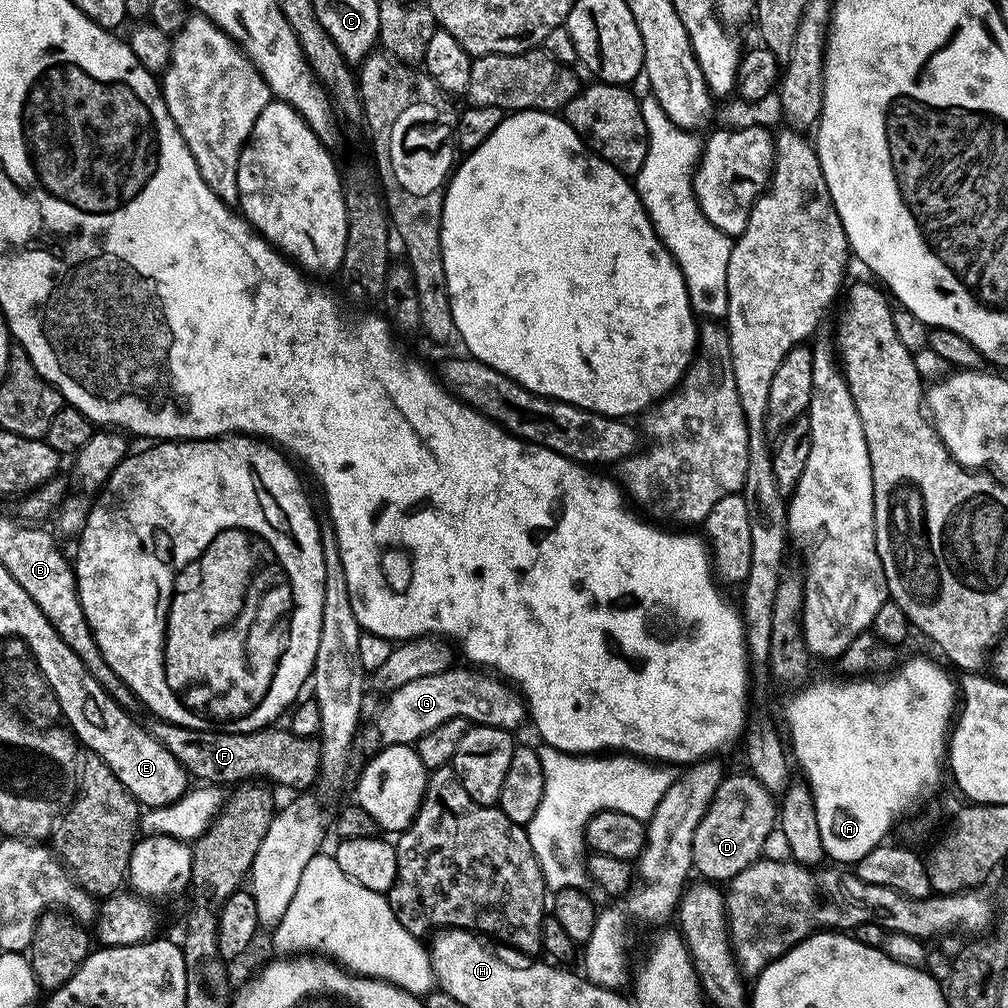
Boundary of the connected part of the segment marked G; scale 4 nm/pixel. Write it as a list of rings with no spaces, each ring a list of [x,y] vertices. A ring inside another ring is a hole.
[[[453,666],[447,668],[445,672],[430,674],[426,678],[414,678],[414,682],[406,682],[398,690],[387,693],[384,704],[384,713],[376,720],[376,732],[380,735],[380,744],[387,746],[389,744],[411,744],[415,745],[434,726],[442,726],[450,718],[462,718],[471,722],[473,725],[485,724],[495,728],[506,728],[516,730],[523,720],[526,720],[526,701],[519,691],[514,690],[511,683],[505,682],[501,677],[495,674],[489,674],[484,670],[477,670],[472,666]]]

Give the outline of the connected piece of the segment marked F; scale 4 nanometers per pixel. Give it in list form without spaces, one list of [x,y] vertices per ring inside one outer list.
[[[155,718],[149,721],[146,727],[152,737],[178,758],[189,777],[200,779],[197,781],[212,786],[236,786],[265,778],[273,785],[285,784],[288,788],[308,790],[312,783],[321,779],[320,741],[311,736],[295,736],[291,730],[279,732],[276,726],[258,732],[218,732],[207,727],[183,728]]]

